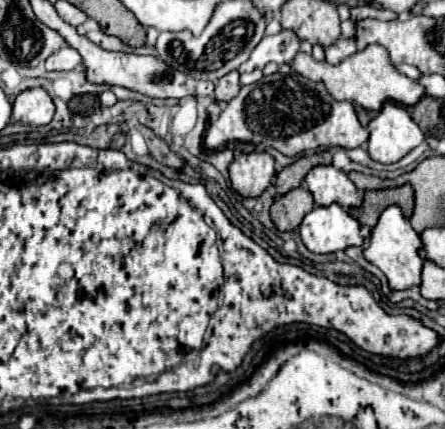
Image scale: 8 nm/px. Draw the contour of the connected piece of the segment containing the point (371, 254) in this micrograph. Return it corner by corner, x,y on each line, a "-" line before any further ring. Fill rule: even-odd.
388,206
382,212
378,224
372,228
370,244
364,250
364,258
386,274
392,290
406,290
412,286
420,286
420,274
424,266
424,260
420,258
420,248
422,248
422,238
404,218
400,206

